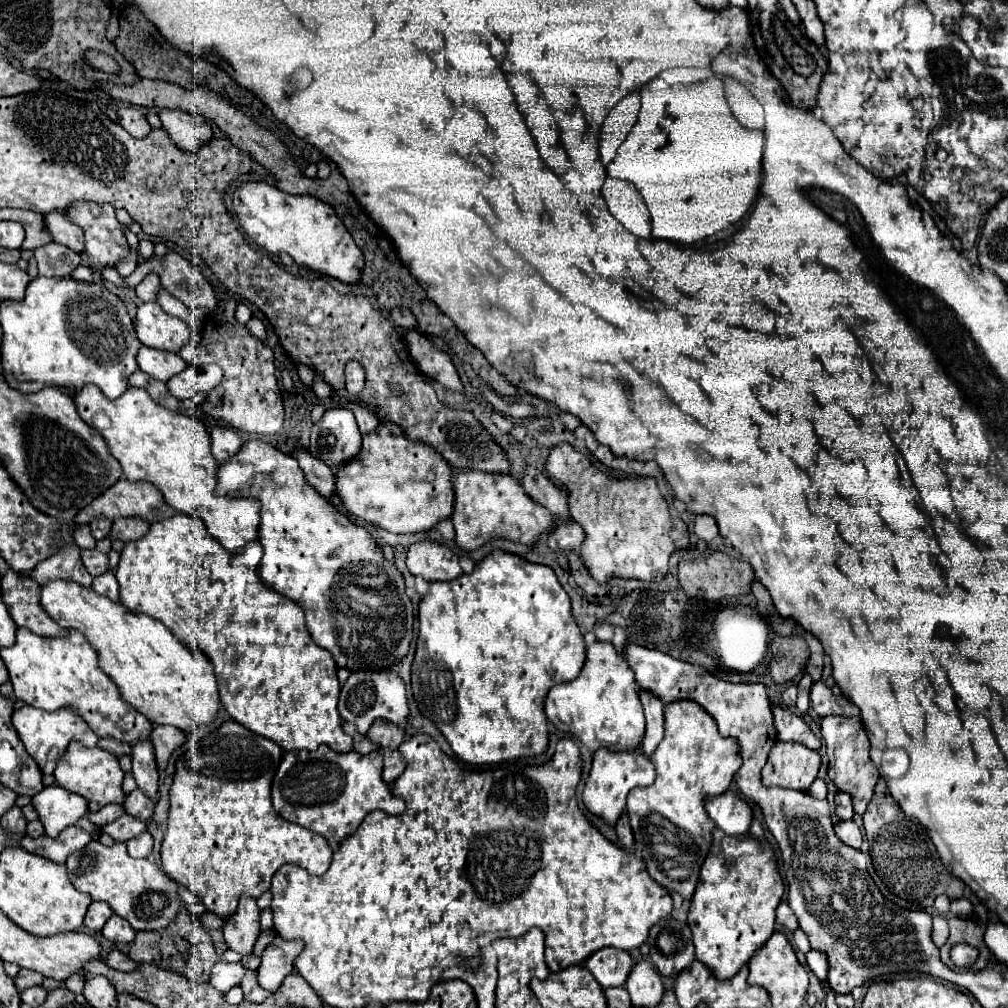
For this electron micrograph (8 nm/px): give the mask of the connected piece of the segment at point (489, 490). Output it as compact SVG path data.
M459 471L453 479L455 507L451 521L455 525L455 543L473 551L485 545L491 537L517 539L521 543L535 543L539 535L553 531L553 515L531 499L513 475L487 475L485 471Z

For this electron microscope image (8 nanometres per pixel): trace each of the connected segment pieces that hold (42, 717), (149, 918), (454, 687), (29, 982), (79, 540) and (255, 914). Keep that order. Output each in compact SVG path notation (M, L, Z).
M25 705L21 709L17 709L13 713L13 727L19 733L19 739L23 741L27 753L37 761L39 769L43 773L53 773L57 761L65 755L65 749L71 741L83 741L87 747L95 747L97 745L97 735L87 727L85 719L71 709L59 709L59 711L43 711L43 709L35 709L31 705Z
M91 841L83 851L73 853L67 859L67 871L71 883L93 897L93 901L105 901L113 913L127 919L135 931L159 931L165 929L179 913L181 891L185 889L151 859L133 859L127 853L125 843L113 843L111 847L101 841Z
M495 549L489 553L483 561L475 565L475 571L471 575L461 575L459 579L453 579L451 583L429 583L429 591L421 597L419 609L419 637L417 637L417 651L411 667L411 687L413 687L413 697L421 709L421 713L431 719L437 729L445 735L447 743L455 751L455 755L471 765L485 765L485 763L499 763L507 759L517 759L517 757L529 757L529 755L539 755L547 749L549 745L549 725L547 717L543 711L543 701L547 691L563 681L571 681L579 675L583 661L585 661L585 643L581 637L581 631L575 623L575 617L571 615L571 599L557 581L555 571L549 565L541 563L531 563L523 559L521 555L507 553L501 549Z
M21 969L19 973L17 973L17 977L15 977L15 987L19 989L19 991L23 991L23 989L27 989L27 987L33 987L33 985L41 985L43 983L43 975L39 975L37 971L31 971L31 969Z
M77 525L75 531L73 531L73 539L75 539L75 543L77 543L81 549L93 549L95 543L97 543L97 541L93 539L93 535L91 535L89 525Z
M241 895L239 909L235 911L235 915L227 919L223 927L227 947L241 955L249 955L261 933L259 917L261 917L261 909L257 907L257 901L251 899L249 895Z

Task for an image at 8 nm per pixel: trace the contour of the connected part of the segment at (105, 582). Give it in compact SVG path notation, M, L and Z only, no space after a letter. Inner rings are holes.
M107 571L105 575L99 575L93 579L93 585L91 585L99 595L107 595L109 599L115 599L119 601L119 585L117 585L117 579L113 575L113 571Z

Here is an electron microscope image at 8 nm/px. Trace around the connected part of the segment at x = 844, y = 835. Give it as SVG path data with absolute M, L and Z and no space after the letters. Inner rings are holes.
M839 821L835 825L835 833L839 835L839 839L843 839L845 845L855 847L855 849L861 847L863 835L861 835L861 831L859 831L859 827L857 827L855 821Z

